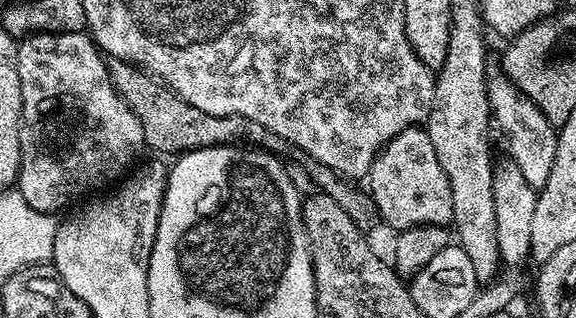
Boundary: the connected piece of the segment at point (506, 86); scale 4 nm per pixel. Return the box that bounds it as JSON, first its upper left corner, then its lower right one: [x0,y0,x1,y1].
[486,75,558,190]

